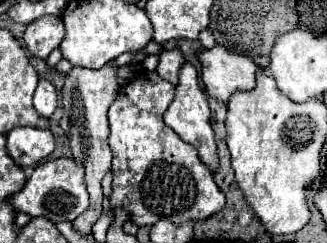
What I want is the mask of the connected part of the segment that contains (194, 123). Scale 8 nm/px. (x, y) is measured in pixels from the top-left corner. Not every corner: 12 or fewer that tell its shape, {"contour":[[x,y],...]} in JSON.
{"contour":[[192,64],[180,70],[164,122],[216,172],[208,96]]}

